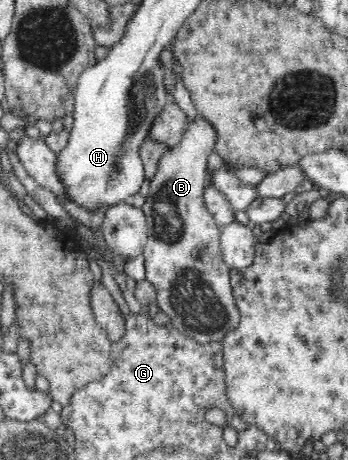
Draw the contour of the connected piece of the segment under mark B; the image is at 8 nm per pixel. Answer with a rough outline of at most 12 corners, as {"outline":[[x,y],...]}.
{"outline":[[197,115],[142,206],[145,279],[177,331],[240,322],[205,208],[216,131]]}

